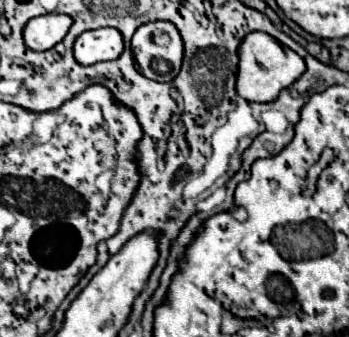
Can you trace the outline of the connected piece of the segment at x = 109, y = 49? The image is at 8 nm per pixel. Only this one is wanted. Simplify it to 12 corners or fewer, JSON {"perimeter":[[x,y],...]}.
{"perimeter":[[112,27],[86,31],[74,43],[80,65],[112,61],[124,51]]}

